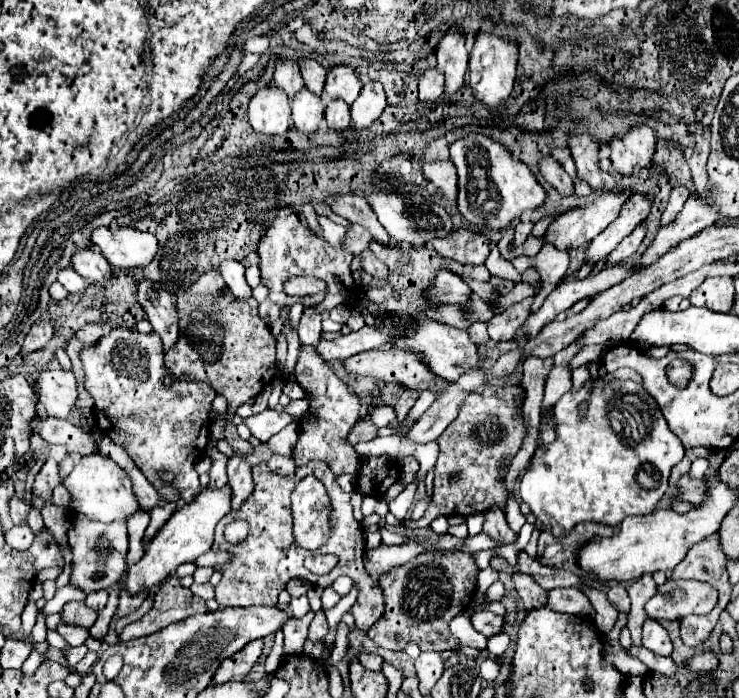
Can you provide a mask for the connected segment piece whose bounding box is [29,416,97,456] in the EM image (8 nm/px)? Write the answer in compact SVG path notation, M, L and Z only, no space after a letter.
M37 416L37 418L33 418L29 428L33 432L37 432L45 442L63 446L73 456L83 456L83 454L97 452L95 442L79 426L75 426L67 420L53 418L53 416L45 416L45 418Z

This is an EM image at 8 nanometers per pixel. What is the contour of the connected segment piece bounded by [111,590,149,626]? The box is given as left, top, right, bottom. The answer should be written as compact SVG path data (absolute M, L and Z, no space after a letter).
M147 590L145 594L121 594L121 596L119 596L119 608L117 608L117 614L113 616L111 626L115 626L115 622L117 622L121 616L127 616L127 614L131 614L133 610L137 610L147 596L149 596L149 590Z

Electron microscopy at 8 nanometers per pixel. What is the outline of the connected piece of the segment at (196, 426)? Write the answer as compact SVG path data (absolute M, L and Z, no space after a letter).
M113 328L109 334L105 334L103 338L99 338L97 344L93 344L91 348L81 350L81 362L83 362L83 368L85 368L85 388L87 388L87 392L95 398L95 420L97 420L97 426L99 426L105 434L109 434L115 444L119 444L119 446L123 446L123 448L127 450L127 454L135 460L137 468L145 474L145 478L151 482L151 486L161 488L163 484L161 484L161 478L159 478L157 470L159 470L159 468L169 468L169 470L175 474L173 486L177 486L179 496L181 496L181 502L191 502L191 500L201 492L199 476L197 476L197 472L193 470L193 464L195 464L197 458L203 456L205 446L207 446L207 442L209 442L209 430L207 430L207 428L209 428L211 422L209 422L209 418L207 418L207 412L211 410L211 402L213 402L213 398L217 396L217 392L209 386L209 382L177 380L177 382L173 382L171 386L163 386L163 378L165 378L165 374L167 374L165 362L163 362L163 346L161 346L161 338L157 338L157 334L153 334L153 332L151 332L151 334L141 334L141 332L129 330L129 328Z

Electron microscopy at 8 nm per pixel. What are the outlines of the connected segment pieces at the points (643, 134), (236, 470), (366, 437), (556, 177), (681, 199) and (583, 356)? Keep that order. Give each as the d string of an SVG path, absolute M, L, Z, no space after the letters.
M633 126L611 140L611 162L617 174L629 176L651 164L655 154L655 132L649 126Z
M233 454L227 462L227 476L229 486L233 490L233 502L231 508L237 510L245 498L253 492L253 478L251 478L251 466L243 454Z
M361 416L361 422L357 422L357 426L353 426L353 432L349 432L347 442L351 446L357 446L359 442L369 442L377 438L377 426L369 420L369 416Z
M545 156L545 158L541 158L539 160L539 172L543 174L543 178L553 186L553 188L557 188L563 196L569 196L569 194L573 194L575 190L573 190L573 180L571 180L571 176L563 170L563 166L557 162L557 160L553 160L551 156Z
M673 186L673 192L669 196L669 204L667 204L667 208L665 208L663 216L661 216L661 224L663 226L669 224L681 212L681 208L683 208L687 198L689 198L689 190L685 186Z
M583 346L583 348L577 352L577 356L567 364L567 370L579 368L579 366L583 366L583 364L587 364L587 362L597 362L597 360L601 360L603 352L605 352L605 346Z

